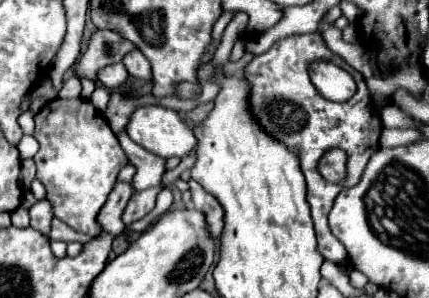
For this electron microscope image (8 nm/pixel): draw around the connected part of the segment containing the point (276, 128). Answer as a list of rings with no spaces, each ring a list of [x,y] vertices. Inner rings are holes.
[[[306,33],[306,35],[292,35],[286,39],[278,39],[270,51],[256,55],[248,67],[244,69],[246,79],[252,83],[250,91],[250,105],[254,117],[260,121],[260,125],[278,141],[282,141],[290,151],[294,151],[300,157],[300,167],[306,177],[306,187],[308,187],[308,205],[312,209],[312,219],[314,219],[314,229],[318,237],[318,251],[324,255],[324,259],[334,261],[336,265],[346,261],[346,249],[338,239],[334,239],[330,227],[328,227],[328,213],[330,207],[336,199],[336,195],[346,189],[354,187],[360,181],[360,175],[368,163],[368,159],[378,151],[378,137],[382,131],[380,115],[376,105],[372,103],[364,77],[354,71],[350,65],[346,65],[336,53],[332,53],[322,35],[316,33]],[[314,61],[332,61],[344,71],[352,75],[352,79],[358,85],[356,95],[346,101],[346,103],[334,103],[324,99],[318,89],[310,81],[310,63]],[[330,147],[340,147],[348,153],[348,169],[346,169],[346,179],[340,185],[328,185],[318,177],[316,163],[320,155],[330,149]]]

